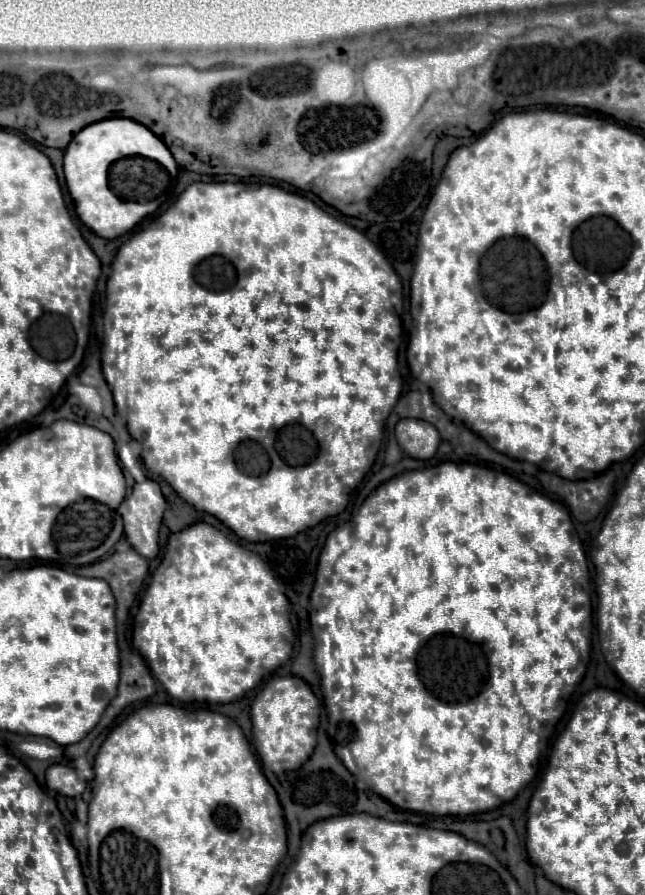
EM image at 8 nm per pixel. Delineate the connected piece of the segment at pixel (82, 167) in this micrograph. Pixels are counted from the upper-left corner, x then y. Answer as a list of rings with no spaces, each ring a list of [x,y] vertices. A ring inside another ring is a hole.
[[[113,118],[113,120],[99,120],[97,124],[85,126],[75,138],[69,142],[65,150],[65,182],[71,198],[75,200],[75,210],[81,222],[91,228],[97,236],[113,240],[125,232],[129,232],[135,224],[139,224],[145,216],[159,210],[159,206],[169,196],[179,166],[169,152],[169,148],[143,124],[131,118]]]

